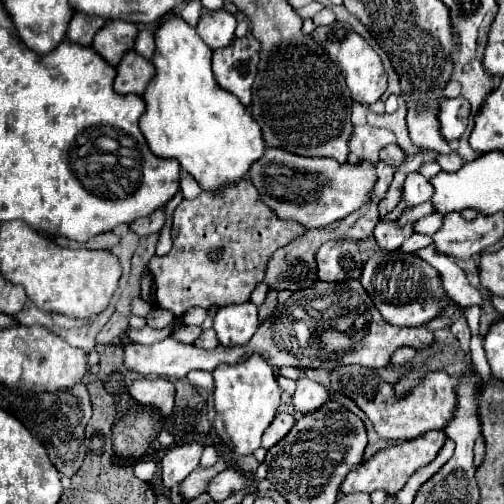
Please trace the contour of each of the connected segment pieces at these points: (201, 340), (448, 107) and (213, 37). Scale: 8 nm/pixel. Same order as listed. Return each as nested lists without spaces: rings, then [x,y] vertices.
[[[210,328],[210,330],[204,330],[204,332],[202,332],[202,334],[196,338],[194,346],[204,348],[204,350],[212,350],[212,348],[216,348],[216,346],[218,346],[218,340],[216,340],[214,330],[212,330],[212,328]]]
[[[454,98],[454,100],[442,100],[440,104],[440,128],[444,132],[444,138],[448,142],[458,140],[466,126],[468,126],[468,116],[470,116],[470,106],[464,98]]]
[[[204,10],[198,26],[196,26],[200,38],[212,48],[224,48],[234,40],[234,30],[236,30],[236,16],[230,14],[228,10]]]

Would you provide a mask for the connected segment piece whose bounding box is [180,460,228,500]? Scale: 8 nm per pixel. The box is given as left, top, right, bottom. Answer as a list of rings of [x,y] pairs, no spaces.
[[[218,460],[212,468],[196,468],[184,482],[182,482],[182,488],[180,488],[180,494],[184,496],[184,500],[192,500],[196,498],[198,494],[204,494],[210,480],[220,474],[222,470],[226,470],[228,466],[224,464],[224,460]]]

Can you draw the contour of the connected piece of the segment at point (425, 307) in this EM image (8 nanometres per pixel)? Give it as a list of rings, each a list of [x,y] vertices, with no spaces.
[[[402,250],[374,254],[362,268],[362,286],[372,296],[374,306],[386,322],[392,326],[422,326],[436,318],[442,310],[440,298],[446,296],[438,272],[416,254],[406,254]]]

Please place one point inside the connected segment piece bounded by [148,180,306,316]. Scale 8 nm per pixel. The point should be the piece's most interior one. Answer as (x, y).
(222, 240)

